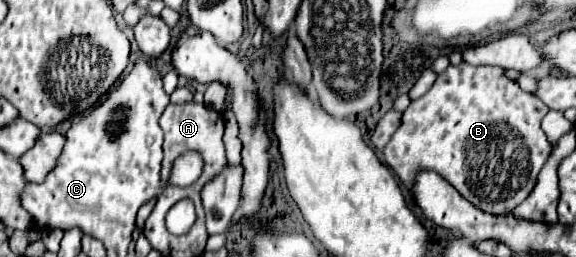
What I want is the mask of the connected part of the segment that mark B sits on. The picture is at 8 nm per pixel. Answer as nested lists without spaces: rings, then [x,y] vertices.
[[[461,63],[459,67],[451,65],[423,97],[403,111],[401,127],[383,149],[383,157],[407,191],[413,189],[413,179],[419,171],[435,171],[481,211],[507,215],[529,197],[539,171],[553,153],[553,145],[549,145],[549,139],[541,129],[541,119],[547,111],[547,105],[535,95],[525,93],[513,79],[507,79],[499,67],[473,67],[467,63]]]

